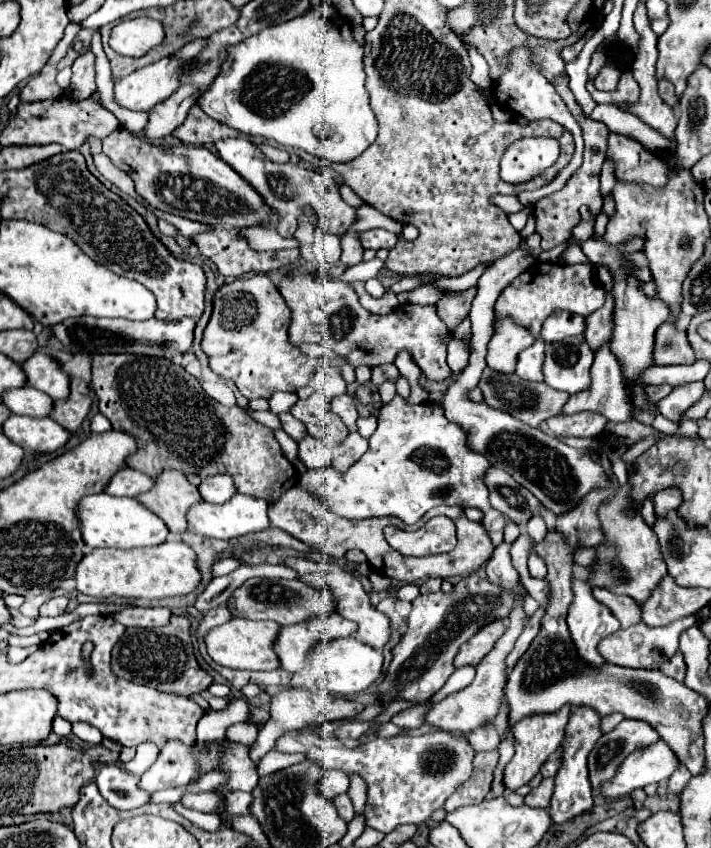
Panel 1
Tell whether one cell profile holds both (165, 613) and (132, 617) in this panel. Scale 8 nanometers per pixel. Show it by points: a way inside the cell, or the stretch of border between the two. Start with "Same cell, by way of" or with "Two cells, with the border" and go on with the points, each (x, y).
Same cell, by way of (146, 617), (136, 620)

